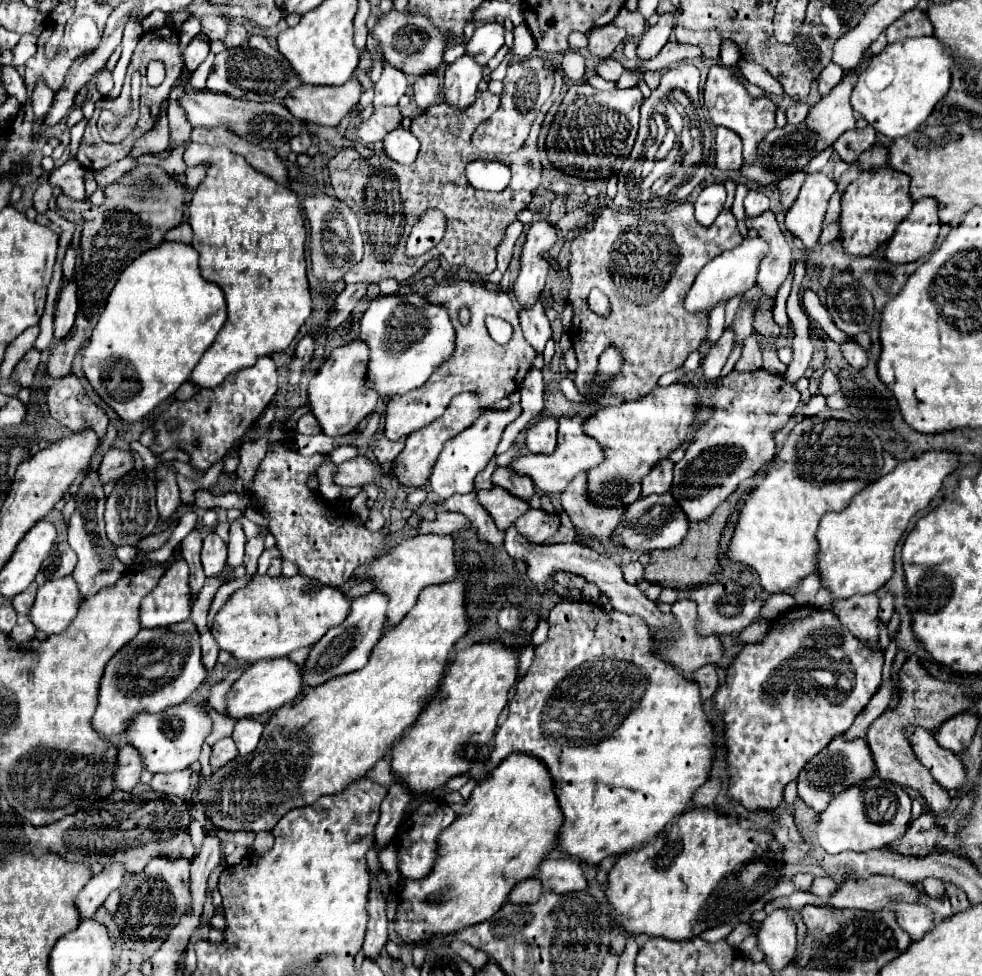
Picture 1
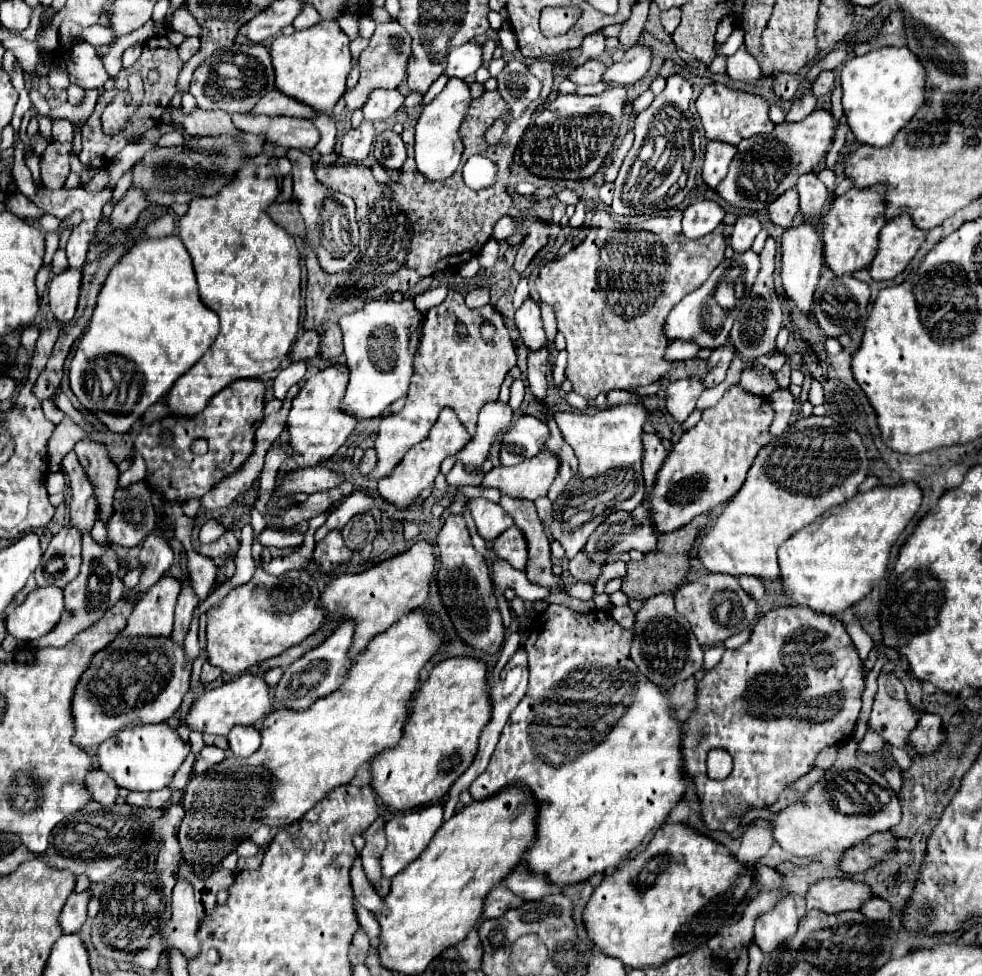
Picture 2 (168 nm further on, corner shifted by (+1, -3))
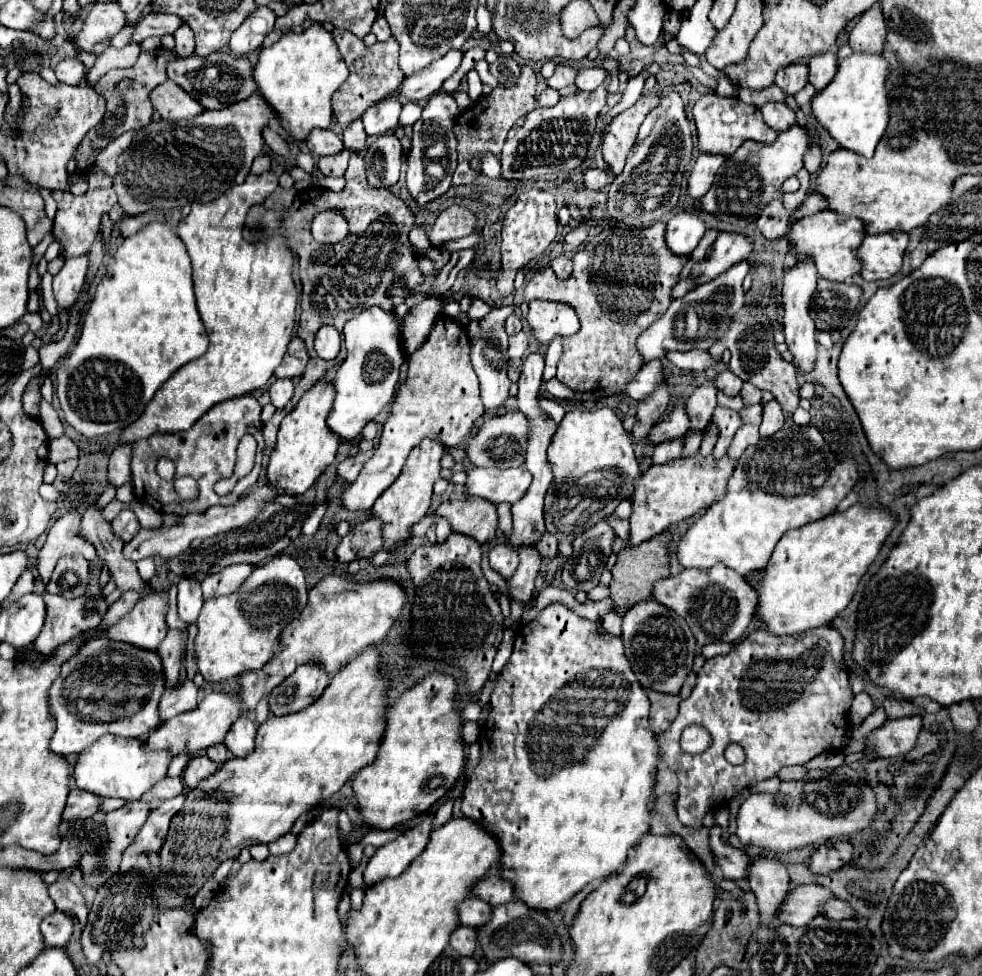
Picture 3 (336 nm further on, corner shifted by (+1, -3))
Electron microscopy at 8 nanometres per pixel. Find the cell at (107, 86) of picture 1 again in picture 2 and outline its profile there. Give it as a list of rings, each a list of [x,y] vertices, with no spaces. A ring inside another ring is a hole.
[[[89,43],[75,45],[65,57],[65,65],[67,65],[71,83],[79,85],[85,91],[89,91],[89,89],[101,91],[105,87],[105,83],[109,81],[109,75],[105,71],[101,59],[97,57],[95,47]]]

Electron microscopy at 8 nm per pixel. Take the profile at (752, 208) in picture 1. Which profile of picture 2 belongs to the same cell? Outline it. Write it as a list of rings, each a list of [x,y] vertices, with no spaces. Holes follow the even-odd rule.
[[[743,215],[737,219],[735,223],[735,231],[731,233],[731,247],[735,253],[743,253],[747,249],[751,249],[753,239],[757,237],[757,233],[763,229],[763,225],[759,223],[759,219],[755,215]]]

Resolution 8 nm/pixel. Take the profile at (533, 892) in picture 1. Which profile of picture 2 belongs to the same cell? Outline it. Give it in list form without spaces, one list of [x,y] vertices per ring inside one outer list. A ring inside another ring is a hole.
[[[501,883],[499,887],[495,887],[491,891],[491,895],[487,895],[483,919],[499,917],[499,915],[507,913],[511,907],[519,907],[519,903],[525,903],[525,901],[519,899],[519,895],[511,895],[511,891],[507,891],[507,887],[503,887],[503,883]]]

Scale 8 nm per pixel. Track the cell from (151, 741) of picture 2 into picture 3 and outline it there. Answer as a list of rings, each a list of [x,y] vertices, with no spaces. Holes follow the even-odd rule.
[[[103,735],[87,751],[79,753],[73,767],[75,785],[83,791],[91,791],[99,797],[121,797],[139,799],[157,781],[167,775],[171,755],[167,751],[147,751],[139,739],[123,739],[115,735]]]

